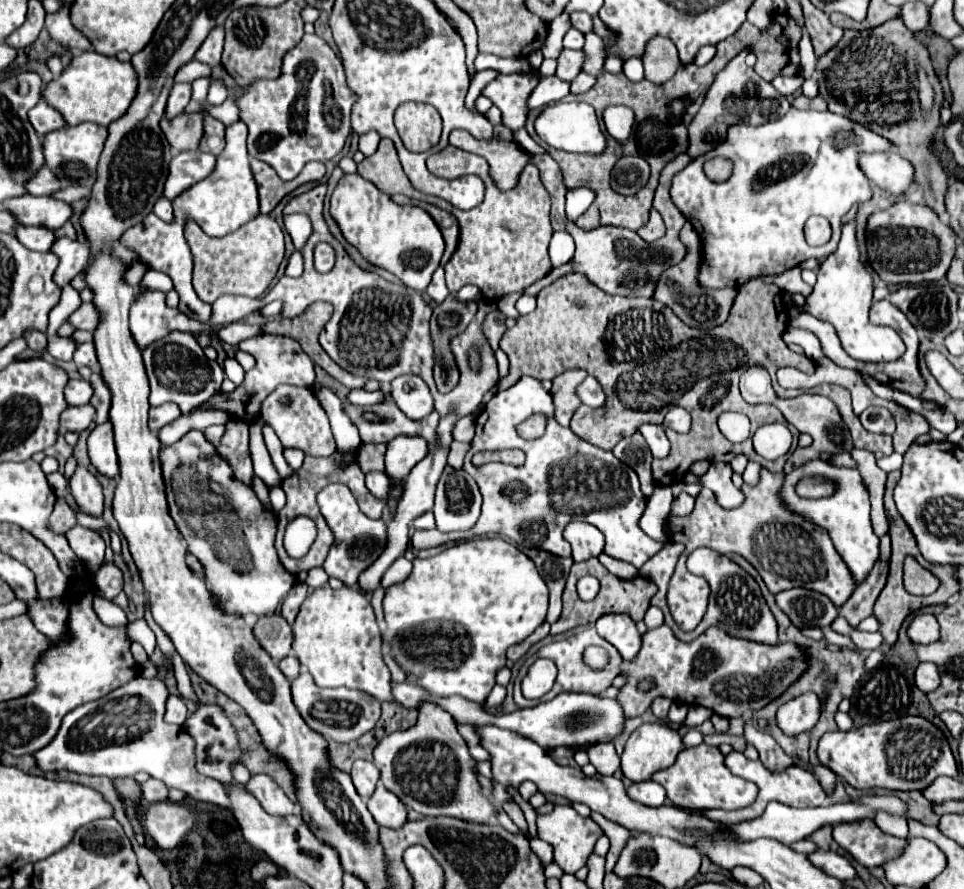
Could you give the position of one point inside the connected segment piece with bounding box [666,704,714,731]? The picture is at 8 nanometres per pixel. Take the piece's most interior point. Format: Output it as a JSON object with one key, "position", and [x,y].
{"position":[696,715]}

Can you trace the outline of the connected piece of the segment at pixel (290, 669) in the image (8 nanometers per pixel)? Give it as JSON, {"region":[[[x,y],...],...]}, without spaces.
{"region":[[[289,654],[287,658],[283,658],[283,660],[279,662],[279,668],[281,668],[281,672],[283,672],[289,680],[293,680],[295,676],[299,676],[299,660],[297,660],[297,656],[295,656],[295,654]]]}

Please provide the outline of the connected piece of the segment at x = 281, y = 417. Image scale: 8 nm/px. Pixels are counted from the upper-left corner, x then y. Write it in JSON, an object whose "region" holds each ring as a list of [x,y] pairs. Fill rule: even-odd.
{"region":[[[281,384],[263,400],[261,415],[266,424],[275,430],[283,446],[293,446],[303,450],[307,456],[319,456],[319,450],[335,450],[335,440],[329,428],[329,418],[315,398],[315,392],[311,388],[295,388],[289,384]],[[281,396],[291,396],[291,406],[283,406],[279,402]]]}

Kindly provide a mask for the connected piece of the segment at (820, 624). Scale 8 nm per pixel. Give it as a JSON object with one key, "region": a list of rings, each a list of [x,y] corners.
{"region":[[[791,588],[779,592],[775,600],[797,628],[829,628],[837,618],[835,604],[831,604],[827,596],[807,588]]]}

